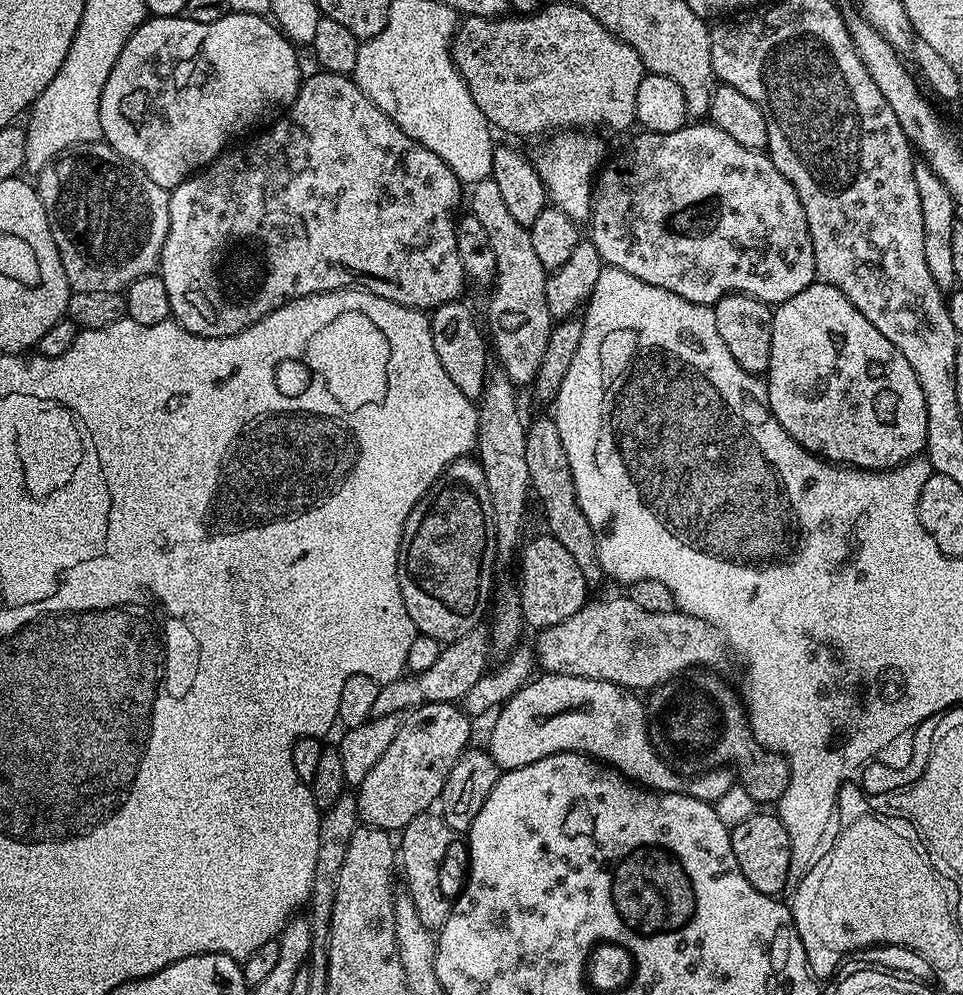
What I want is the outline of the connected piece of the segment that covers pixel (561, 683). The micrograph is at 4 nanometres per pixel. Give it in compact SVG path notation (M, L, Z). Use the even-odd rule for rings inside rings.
M553 672L537 675L495 713L496 721L492 724L486 750L501 770L530 766L530 762L538 762L559 752L581 752L654 792L679 792L682 788L681 773L660 755L650 735L650 712L648 716L643 702L636 696L639 695L635 691L605 680L591 680Z

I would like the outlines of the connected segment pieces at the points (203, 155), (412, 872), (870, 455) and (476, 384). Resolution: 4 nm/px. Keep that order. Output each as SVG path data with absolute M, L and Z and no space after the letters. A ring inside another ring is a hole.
M229 11L227 16L218 18L218 22L194 22L183 14L152 16L142 25L143 36L140 128L133 130L132 144L117 143L115 149L131 164L138 165L151 180L158 182L158 186L169 190L207 168L235 141L232 139L247 126L248 120L256 124L263 116L275 117L281 109L292 104L302 83L297 45L263 15Z
M429 810L418 814L399 833L398 836L398 864L404 867L404 884L406 895L414 902L418 916L426 926L438 930L446 922L452 912L450 900L444 897L444 884L440 881L440 871L444 868L444 859L452 848L454 833L450 826L446 826L443 816Z
M814 282L786 302L775 305L769 366L766 371L768 409L812 455L831 463L865 470L898 468L925 451L926 402L910 362L832 284Z
M459 299L431 309L430 323L434 350L438 350L438 362L442 362L442 370L446 370L447 376L454 378L454 386L458 386L458 390L462 390L466 398L476 402L484 394L484 367L488 364L488 356L490 360L490 344L482 331L481 321L480 324L476 321L475 314L464 303L463 299Z

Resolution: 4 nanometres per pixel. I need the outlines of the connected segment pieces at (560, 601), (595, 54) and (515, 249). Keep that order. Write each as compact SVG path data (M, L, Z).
M551 534L536 536L532 541L527 541L522 555L519 557L520 564L520 605L524 615L525 625L529 629L543 630L550 626L558 626L558 622L566 622L570 614L578 614L578 610L589 599L588 591L590 585L588 580L582 574L578 562L554 538Z
M574 2L568 4L548 4L536 9L534 14L505 14L495 18L487 16L464 16L456 25L456 32L452 36L452 61L458 70L458 74L466 82L466 90L470 90L470 98L474 98L474 103L478 110L487 118L489 125L493 129L501 128L504 132L509 132L512 136L540 136L555 133L557 130L588 130L591 124L601 124L604 128L613 128L616 132L624 132L628 127L636 124L636 99L638 98L638 82L646 75L646 69L642 58L629 46L623 44L617 36L594 14L590 14L585 8L579 8Z
M491 178L483 180L471 185L470 192L470 212L482 222L483 229L489 234L497 263L494 283L496 293L493 294L492 305L488 308L488 324L486 320L490 344L494 349L495 359L496 356L500 359L499 367L512 379L512 383L517 386L531 385L538 374L538 366L542 366L546 342L550 342L554 323L550 306L546 306L548 272L542 262L538 262L538 253L534 250L534 242L530 242L528 229L523 228L510 215L510 209L498 190L498 182Z

